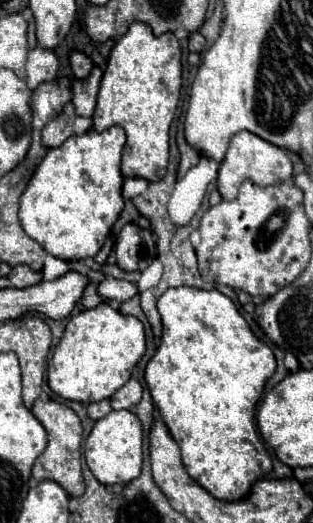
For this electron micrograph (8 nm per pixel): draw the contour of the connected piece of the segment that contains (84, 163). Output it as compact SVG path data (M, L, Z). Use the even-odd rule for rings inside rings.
M110 127L102 133L90 129L82 135L72 135L60 147L50 149L42 163L36 167L32 179L28 181L26 191L20 197L20 223L28 237L38 241L50 255L60 257L64 261L72 259L86 259L94 257L108 233L112 231L114 223L118 221L124 209L122 197L122 173L120 173L120 157L126 143L126 133L122 127Z

